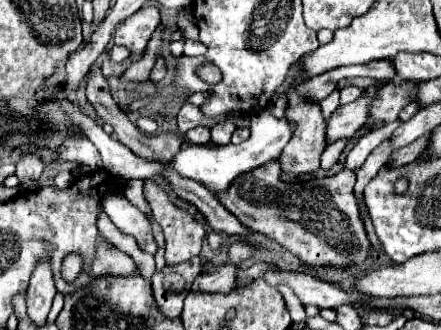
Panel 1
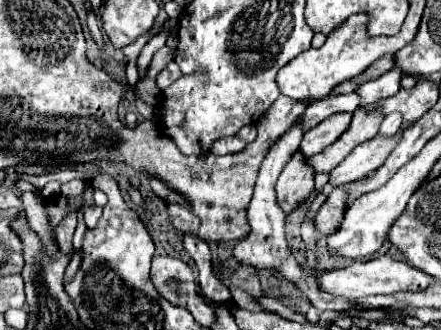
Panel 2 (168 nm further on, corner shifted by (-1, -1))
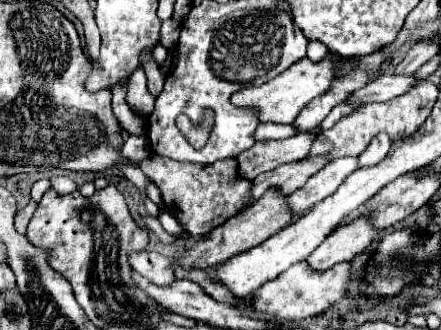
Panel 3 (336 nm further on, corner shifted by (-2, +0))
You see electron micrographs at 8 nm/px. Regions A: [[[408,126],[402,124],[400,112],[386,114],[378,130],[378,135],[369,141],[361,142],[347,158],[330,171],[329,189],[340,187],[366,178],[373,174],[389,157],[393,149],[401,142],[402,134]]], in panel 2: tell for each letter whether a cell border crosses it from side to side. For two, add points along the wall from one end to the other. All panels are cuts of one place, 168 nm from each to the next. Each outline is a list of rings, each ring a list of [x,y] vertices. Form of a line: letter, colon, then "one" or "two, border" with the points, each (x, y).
A: two, border (403, 125), (393, 134), (378, 135)

